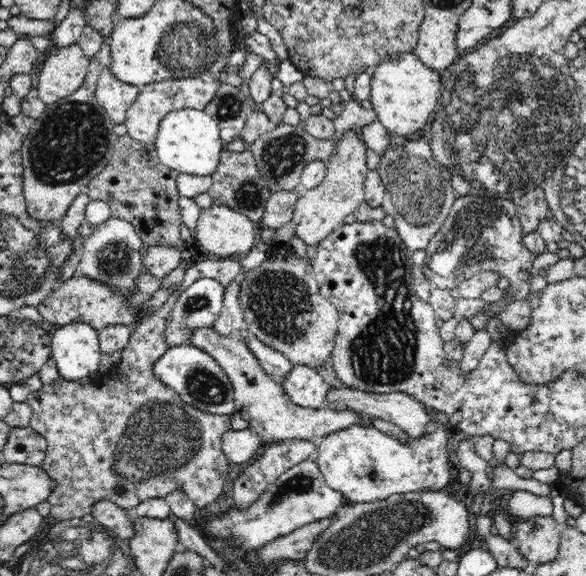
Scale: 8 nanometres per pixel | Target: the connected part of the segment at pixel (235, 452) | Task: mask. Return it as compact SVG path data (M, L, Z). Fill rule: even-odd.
M252 428L230 429L223 434L222 449L229 462L234 464L248 462L263 445L265 445L264 440Z

